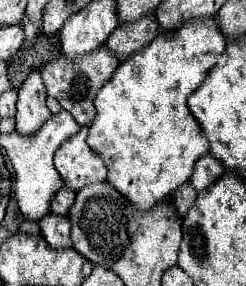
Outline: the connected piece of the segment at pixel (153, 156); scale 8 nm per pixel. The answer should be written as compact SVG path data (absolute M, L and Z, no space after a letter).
M214 16L204 20L186 20L180 28L160 32L148 46L122 60L112 78L98 90L94 98L96 118L90 124L88 144L92 150L102 154L108 168L108 184L116 186L120 194L128 196L134 206L148 210L148 206L168 198L192 176L196 160L208 154L208 140L188 110L186 98L200 86L202 78L206 78L208 70L216 64L216 56L220 56L224 48L226 38L220 34L220 26Z

